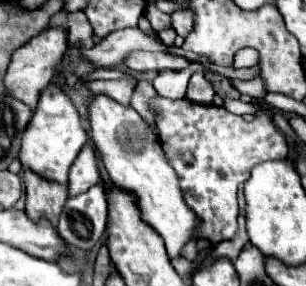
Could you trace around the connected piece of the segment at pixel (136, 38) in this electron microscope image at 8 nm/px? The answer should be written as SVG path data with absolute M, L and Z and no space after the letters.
M124 28L108 34L102 42L98 42L90 50L80 50L86 60L90 60L96 66L118 66L130 52L136 50L164 50L168 52L158 38L158 32L142 32L140 28Z

